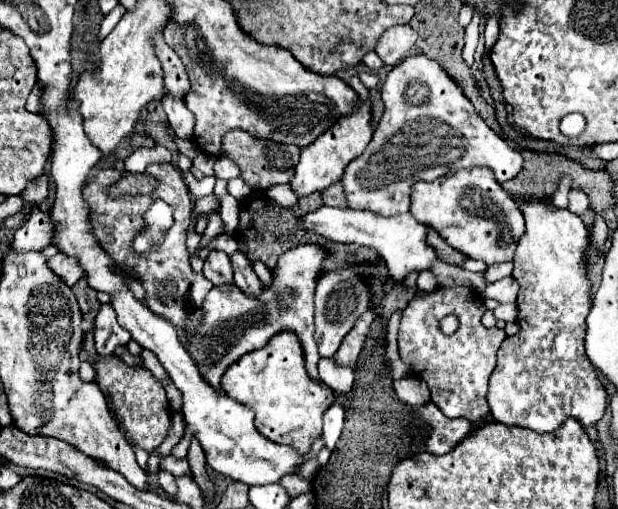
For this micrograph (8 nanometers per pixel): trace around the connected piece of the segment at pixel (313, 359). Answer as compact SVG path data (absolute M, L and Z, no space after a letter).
M298 244L290 250L286 250L282 256L278 256L276 266L270 270L272 282L268 286L262 286L262 292L258 296L246 296L240 292L236 284L220 284L214 286L212 292L208 292L204 306L202 306L202 320L196 326L196 332L190 336L190 332L184 330L188 340L188 354L196 362L196 366L202 372L202 378L220 394L224 394L220 380L230 364L234 364L240 356L264 348L272 336L292 330L300 334L304 356L306 356L306 368L310 376L318 380L316 364L320 360L316 342L312 338L314 334L314 288L318 274L322 270L324 260L330 256L324 246L320 244Z

